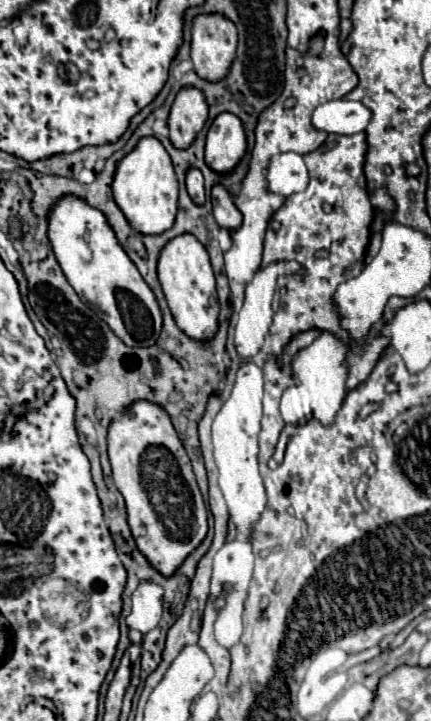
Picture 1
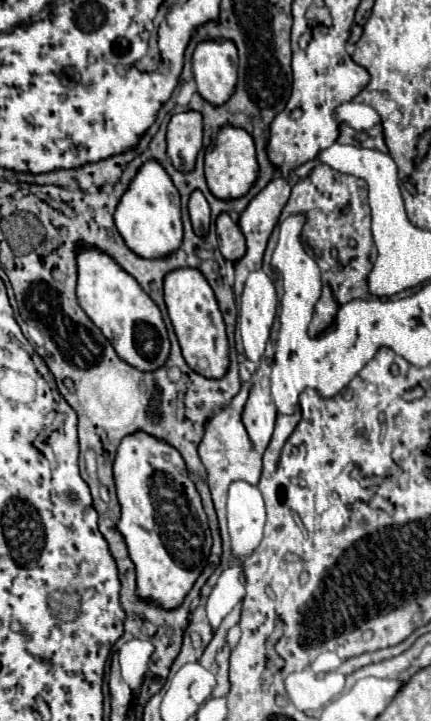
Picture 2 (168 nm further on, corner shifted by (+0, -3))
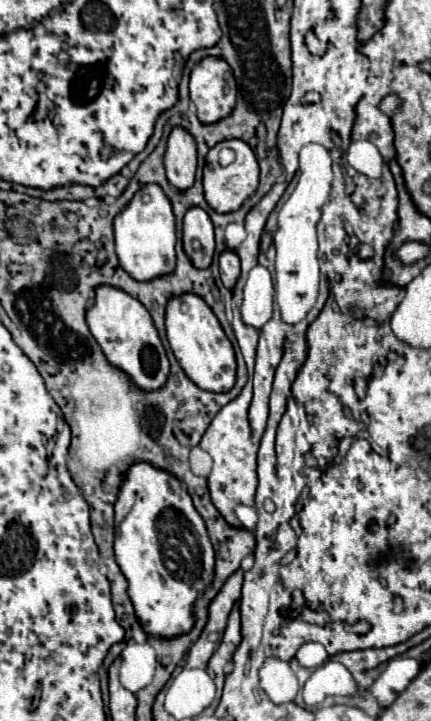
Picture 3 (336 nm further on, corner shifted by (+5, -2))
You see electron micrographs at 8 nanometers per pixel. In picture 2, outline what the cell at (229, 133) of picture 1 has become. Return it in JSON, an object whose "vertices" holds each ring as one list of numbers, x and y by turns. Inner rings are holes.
{"vertices":[[230,125,222,127,218,137,206,149,204,171,206,171,208,189,210,193,214,193,214,197,222,197,222,201,244,197,250,191,250,185,254,185,254,181,258,179,258,171,260,171,252,137,244,129,230,127]]}

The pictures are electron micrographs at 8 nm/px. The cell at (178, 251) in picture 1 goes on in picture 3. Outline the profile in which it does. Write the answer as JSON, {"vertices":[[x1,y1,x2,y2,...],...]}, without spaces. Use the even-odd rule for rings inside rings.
{"vertices":[[185,292,183,296,169,298,165,326,167,326,169,346,179,366,199,388,205,388,211,392,227,392,229,388,233,388,235,368,237,368,233,346,227,340,217,316,213,314,209,304,201,296,193,292]]}

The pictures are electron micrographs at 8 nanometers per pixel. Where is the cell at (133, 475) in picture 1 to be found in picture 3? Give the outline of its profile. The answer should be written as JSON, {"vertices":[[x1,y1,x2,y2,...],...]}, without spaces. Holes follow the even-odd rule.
{"vertices":[[135,462,123,474,115,502,115,560,129,582,127,594,145,632,163,638,189,632,193,626,191,606,213,580,213,546,209,542,205,522,195,510,181,480,151,462]]}

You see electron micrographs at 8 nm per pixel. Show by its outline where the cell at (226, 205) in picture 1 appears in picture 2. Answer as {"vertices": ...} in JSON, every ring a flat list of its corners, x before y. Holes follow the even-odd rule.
{"vertices":[[222,213,216,219,216,233,218,233,218,243,220,243,220,253,224,255,226,261,236,263,242,253,246,253,244,245,244,235,240,227,230,219,228,213]]}

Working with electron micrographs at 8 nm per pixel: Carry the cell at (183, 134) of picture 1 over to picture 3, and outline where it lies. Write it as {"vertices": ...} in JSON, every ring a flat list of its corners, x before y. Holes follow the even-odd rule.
{"vertices":[[175,126,167,138,167,150,163,156,167,180,175,188,189,188,197,170,197,146,195,138,183,126]]}

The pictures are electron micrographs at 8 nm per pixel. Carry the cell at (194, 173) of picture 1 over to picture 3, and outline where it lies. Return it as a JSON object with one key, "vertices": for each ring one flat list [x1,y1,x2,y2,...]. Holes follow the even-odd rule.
{"vertices":[[199,206,189,208,185,214,183,246,193,264,197,264,197,268,207,268,211,264,211,256,215,250,213,224,209,214]]}

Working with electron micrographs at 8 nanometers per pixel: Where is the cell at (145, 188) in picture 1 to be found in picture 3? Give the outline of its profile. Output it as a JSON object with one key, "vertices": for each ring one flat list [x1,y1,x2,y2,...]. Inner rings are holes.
{"vertices":[[145,184,133,200,115,216,115,252,119,264,137,280,151,280,165,272,173,272,175,264,175,216,169,198,157,184],[149,194,149,202,141,202,141,196]]}

